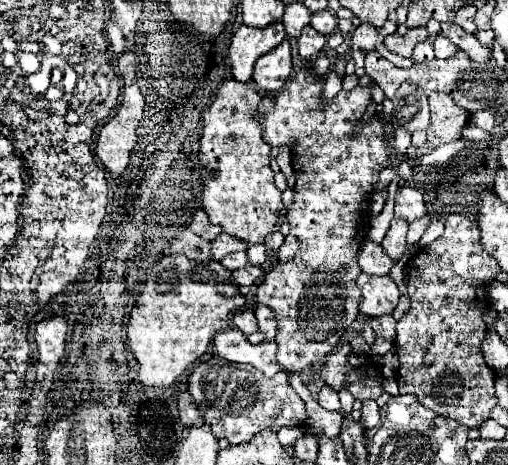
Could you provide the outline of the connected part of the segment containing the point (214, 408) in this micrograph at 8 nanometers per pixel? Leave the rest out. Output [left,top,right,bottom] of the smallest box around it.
[189,358,307,444]

